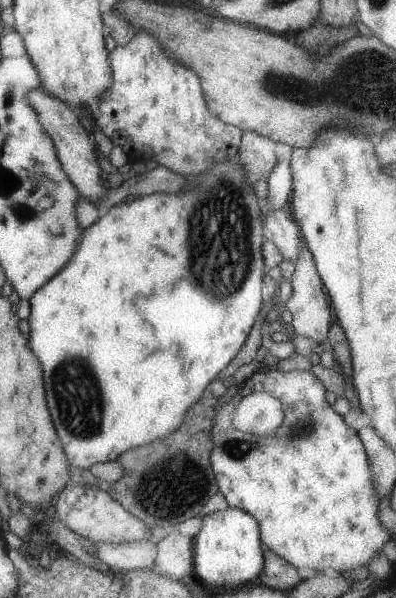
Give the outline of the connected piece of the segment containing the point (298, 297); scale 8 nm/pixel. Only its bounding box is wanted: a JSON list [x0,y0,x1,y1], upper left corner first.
[283,239,332,347]

